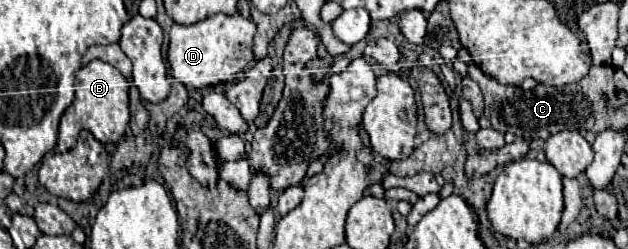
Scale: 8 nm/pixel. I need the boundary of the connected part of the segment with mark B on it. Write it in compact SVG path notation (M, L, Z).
M92 60L84 68L76 72L76 98L72 106L64 112L60 120L60 134L56 144L56 152L64 153L76 145L76 136L82 130L94 134L94 138L102 144L116 142L130 122L128 110L128 80L110 64L102 60Z

